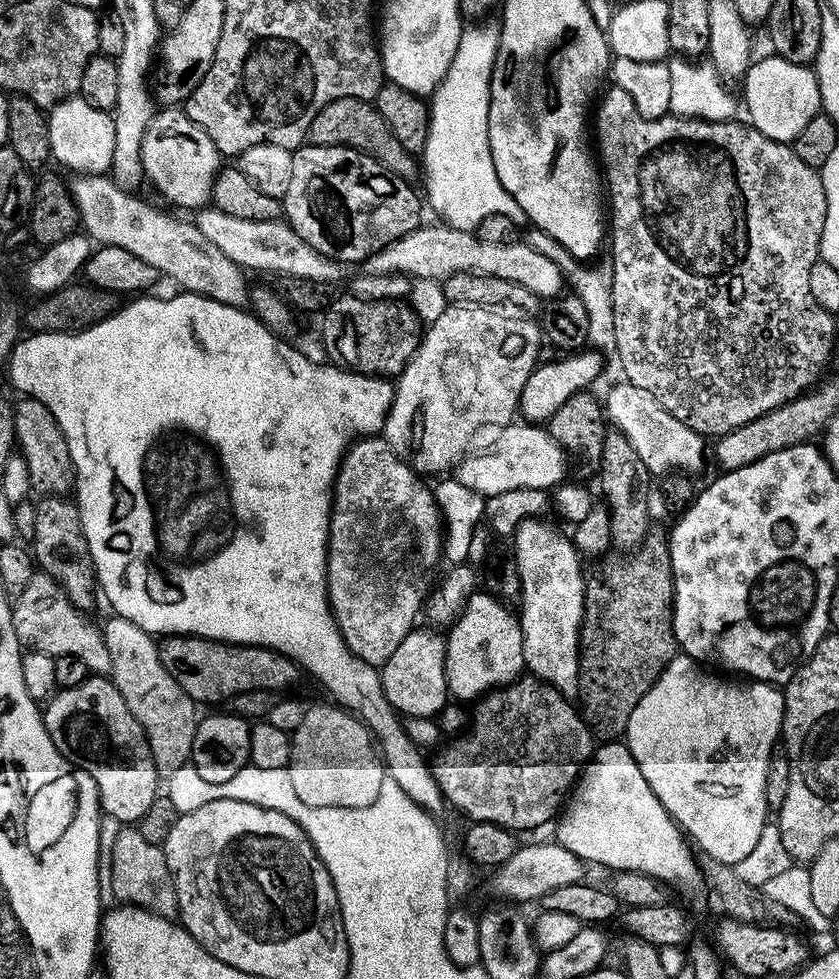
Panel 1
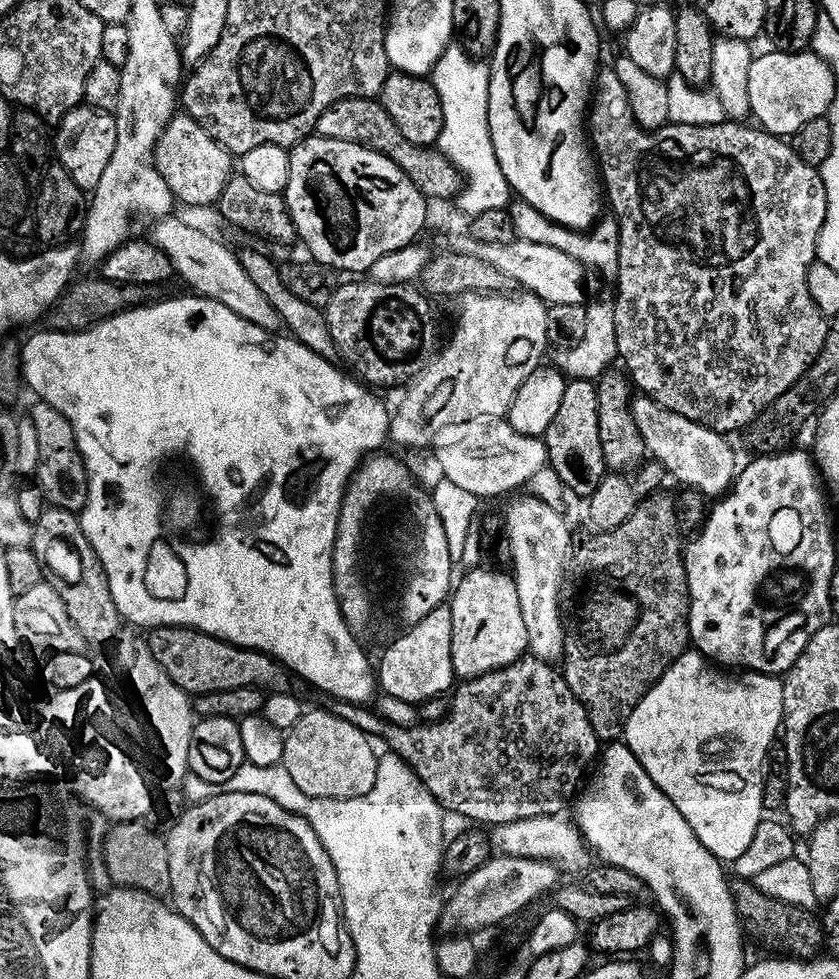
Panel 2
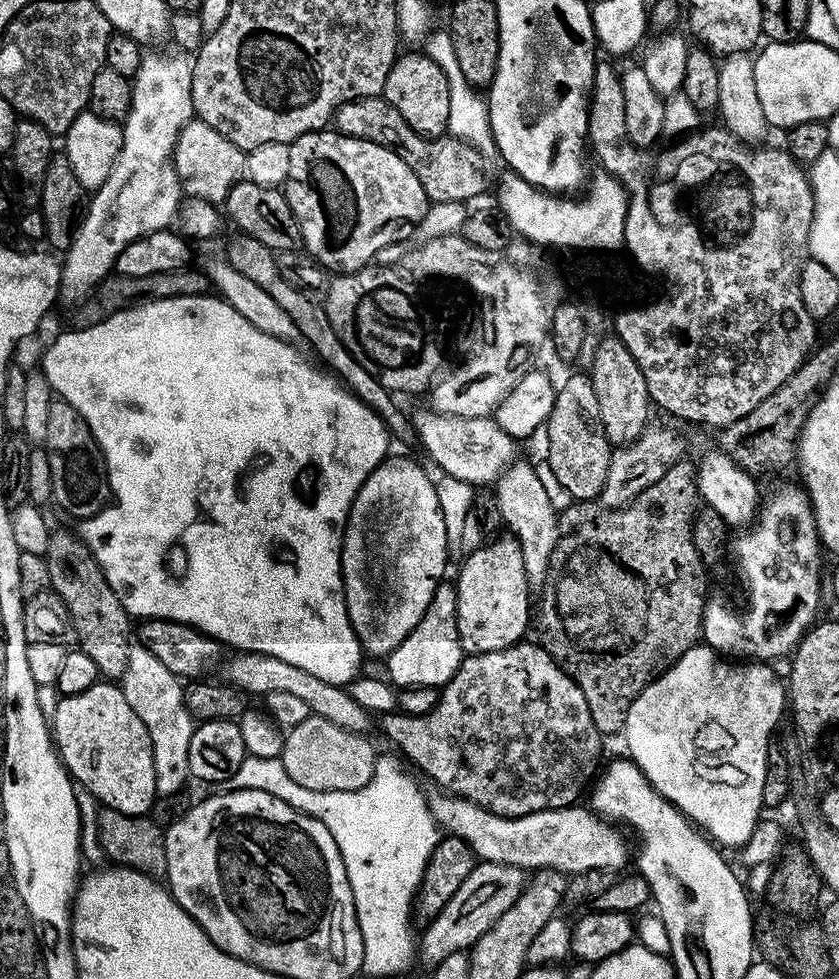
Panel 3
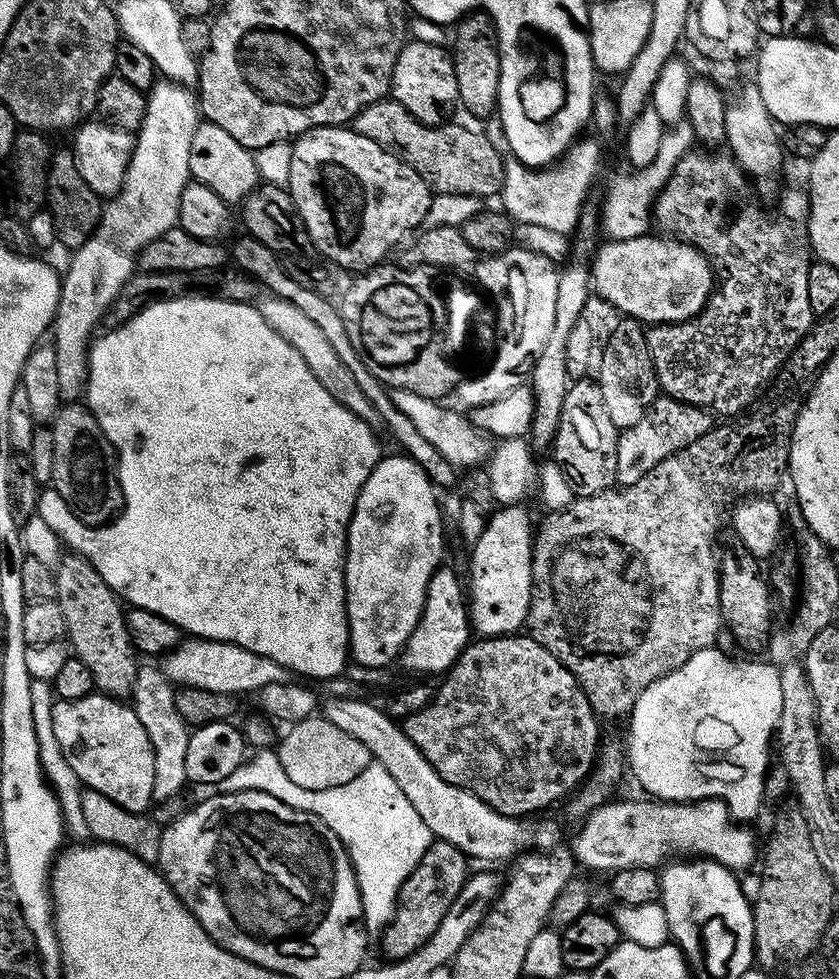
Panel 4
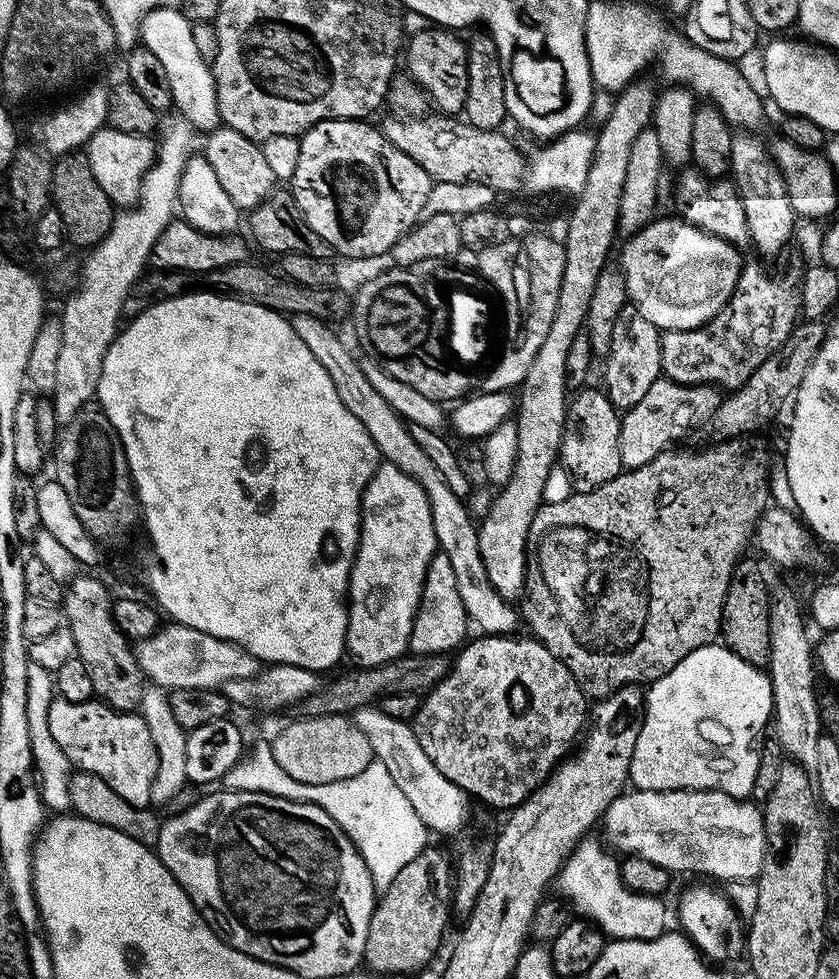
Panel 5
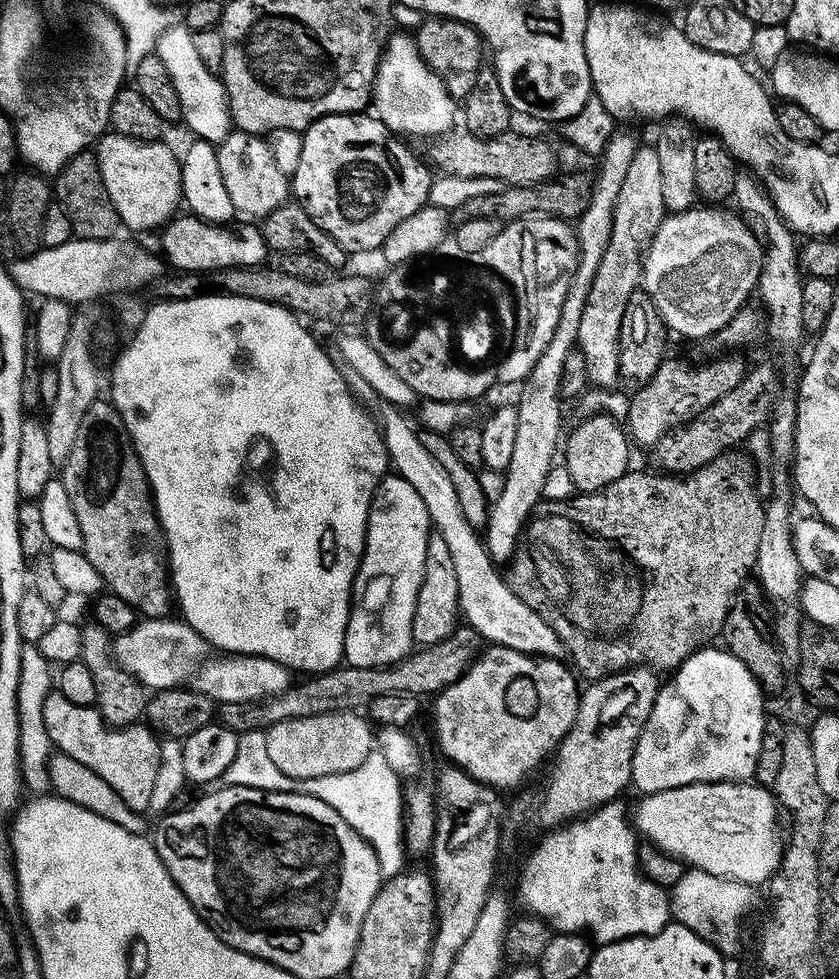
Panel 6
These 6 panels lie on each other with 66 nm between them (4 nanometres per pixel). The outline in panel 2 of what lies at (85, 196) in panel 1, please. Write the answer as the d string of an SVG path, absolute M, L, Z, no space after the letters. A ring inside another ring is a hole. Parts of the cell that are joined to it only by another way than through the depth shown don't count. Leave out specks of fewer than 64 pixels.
M176 214L159 217L153 224L154 230L150 233L153 243L171 259L175 275L181 276L192 287L189 289L195 295L222 302L222 306L234 310L234 314L246 318L260 328L275 329L275 324L278 324L276 313L266 296L250 280L250 275L246 274L235 251L232 253L222 241L215 240L210 233L203 232L192 224L187 224L176 217Z

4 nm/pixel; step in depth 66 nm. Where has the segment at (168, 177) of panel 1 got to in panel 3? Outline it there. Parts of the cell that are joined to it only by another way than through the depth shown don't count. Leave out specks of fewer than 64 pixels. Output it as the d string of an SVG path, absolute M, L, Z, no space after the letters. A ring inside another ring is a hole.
M193 118L178 134L176 148L172 152L172 164L175 166L177 174L180 175L183 191L189 197L204 199L210 204L220 206L230 194L232 187L245 175L245 155L245 149L234 146L234 142L230 142L230 138L222 138L222 134L218 134L218 130L214 130L214 126L206 126L206 122Z

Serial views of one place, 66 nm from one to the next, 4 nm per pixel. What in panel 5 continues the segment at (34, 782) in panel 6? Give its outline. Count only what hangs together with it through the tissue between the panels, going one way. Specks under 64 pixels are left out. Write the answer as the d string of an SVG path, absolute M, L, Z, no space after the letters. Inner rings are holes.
M29 663L28 690L26 692L26 716L30 730L30 744L34 772L38 777L40 800L45 809L56 814L64 814L72 807L70 802L70 778L73 774L72 763L62 754L62 746L54 742L54 734L50 734L50 706L54 699L54 676L42 666Z

